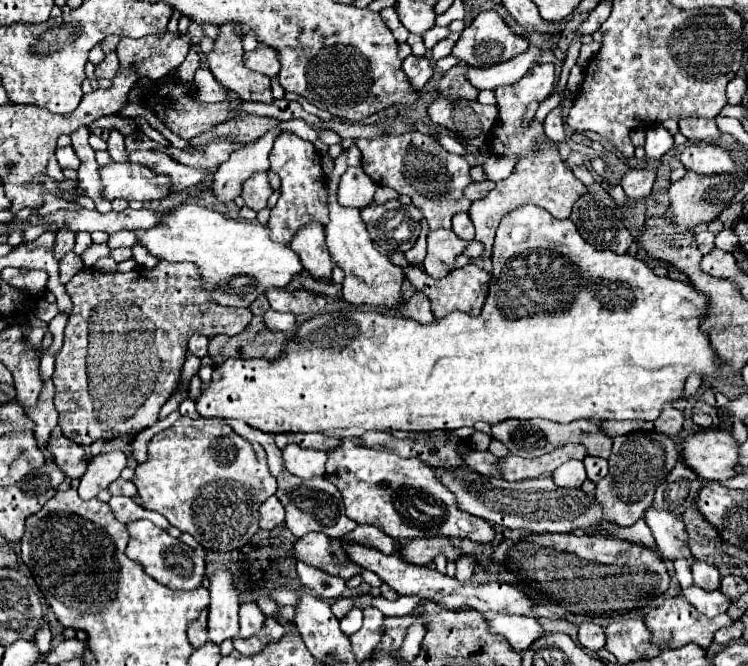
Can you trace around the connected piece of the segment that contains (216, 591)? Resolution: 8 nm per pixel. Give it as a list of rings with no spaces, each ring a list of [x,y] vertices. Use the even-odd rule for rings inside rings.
[[[217,568],[209,578],[209,592],[209,640],[221,644],[239,634],[239,590],[235,586],[235,576],[227,568]]]

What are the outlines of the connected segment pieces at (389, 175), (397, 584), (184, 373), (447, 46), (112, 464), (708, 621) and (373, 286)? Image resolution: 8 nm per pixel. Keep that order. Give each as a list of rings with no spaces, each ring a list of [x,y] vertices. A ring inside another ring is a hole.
[[[407,132],[401,136],[365,138],[357,140],[357,148],[363,154],[365,174],[379,186],[389,186],[399,194],[407,194],[413,204],[423,212],[431,230],[451,230],[451,218],[455,212],[469,210],[471,202],[463,196],[463,188],[471,182],[471,164],[455,154],[449,154],[437,140],[421,132]]]
[[[343,544],[343,548],[347,550],[349,558],[367,568],[367,570],[373,570],[383,582],[387,582],[399,596],[405,594],[405,596],[419,596],[423,600],[433,600],[437,602],[439,606],[447,608],[447,610],[463,610],[463,608],[473,608],[473,610],[479,610],[479,612],[511,612],[511,614],[529,614],[529,608],[533,606],[533,602],[523,594],[519,592],[515,586],[511,584],[505,584],[505,582],[459,582],[457,578],[451,578],[447,574],[441,574],[433,568],[427,568],[427,566],[415,566],[415,564],[409,564],[405,562],[399,554],[381,554],[379,550],[375,548],[367,548],[367,546],[361,546],[361,544]]]
[[[187,354],[187,360],[185,360],[183,368],[181,368],[181,384],[189,384],[189,378],[193,378],[197,374],[199,366],[201,366],[201,360],[197,356]]]
[[[451,34],[447,40],[439,42],[439,44],[433,48],[433,60],[439,60],[439,58],[447,56],[447,54],[451,52],[451,46],[457,42],[457,38],[459,38],[459,36],[461,36],[461,34]]]
[[[111,450],[97,454],[89,460],[87,474],[81,478],[79,496],[83,500],[91,500],[99,490],[107,488],[113,480],[119,478],[121,470],[127,466],[127,456],[123,450]]]
[[[667,596],[661,606],[651,608],[645,614],[645,624],[649,626],[651,642],[655,642],[657,646],[679,648],[679,646],[685,646],[685,644],[693,642],[693,644],[697,644],[701,648],[707,648],[713,642],[715,630],[721,628],[721,626],[731,624],[731,618],[727,614],[719,614],[715,618],[707,618],[705,614],[695,610],[695,606],[691,606],[683,596]]]
[[[327,190],[325,196],[327,208],[329,208],[329,222],[325,224],[325,238],[327,248],[333,258],[333,262],[345,272],[343,280],[343,298],[351,304],[379,304],[379,306],[397,306],[401,298],[401,284],[405,280],[403,270],[395,264],[391,264],[383,254],[379,254],[373,246],[373,240],[369,238],[369,232],[359,218],[357,208],[339,206],[337,194]]]

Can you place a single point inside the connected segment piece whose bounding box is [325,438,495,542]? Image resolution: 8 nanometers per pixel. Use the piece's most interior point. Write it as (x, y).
(401, 496)

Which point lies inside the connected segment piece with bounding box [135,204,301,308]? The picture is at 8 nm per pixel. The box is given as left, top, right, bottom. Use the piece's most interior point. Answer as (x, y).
(238, 261)

